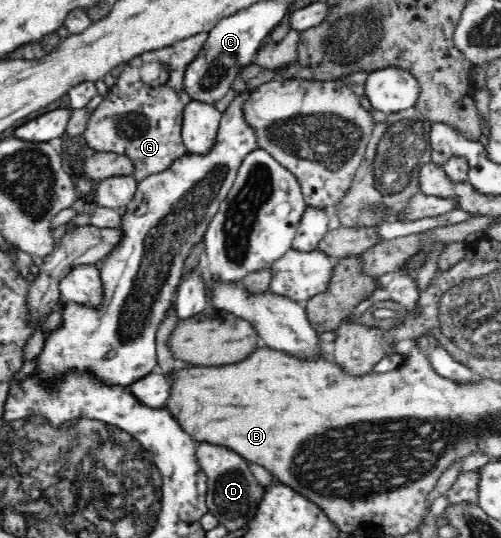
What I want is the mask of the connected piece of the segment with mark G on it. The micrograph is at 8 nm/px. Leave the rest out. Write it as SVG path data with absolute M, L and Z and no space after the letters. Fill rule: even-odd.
M200 32L174 42L170 47L157 49L157 52L145 52L139 58L128 61L115 85L108 90L97 108L91 111L84 132L87 146L97 152L113 152L129 157L133 163L131 177L137 184L149 175L167 170L173 160L189 153L181 138L181 122L183 106L192 98L183 91L183 72L185 66L197 56L207 37L208 32ZM149 62L157 62L169 70L165 84L155 87L141 79L141 68Z

